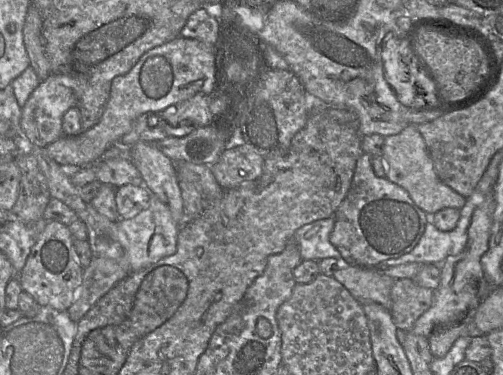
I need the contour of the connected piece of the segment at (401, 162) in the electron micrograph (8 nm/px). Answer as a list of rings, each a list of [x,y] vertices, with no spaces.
[[[409,124],[400,133],[385,137],[382,157],[387,166],[386,178],[405,189],[414,203],[428,215],[444,208],[461,210],[464,206],[466,198],[438,178],[417,125]]]

